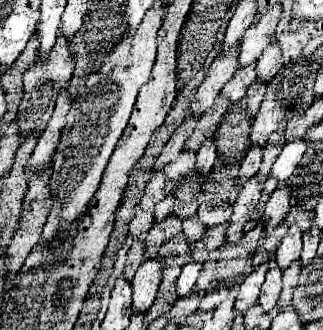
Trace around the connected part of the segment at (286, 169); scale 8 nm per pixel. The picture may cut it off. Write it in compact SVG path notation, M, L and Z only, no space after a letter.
M295 138L283 146L281 154L277 156L277 160L271 168L271 176L277 180L277 184L285 184L291 178L291 174L295 172L295 168L301 162L301 156L305 154L305 150L307 150L305 140L299 140L299 138Z

